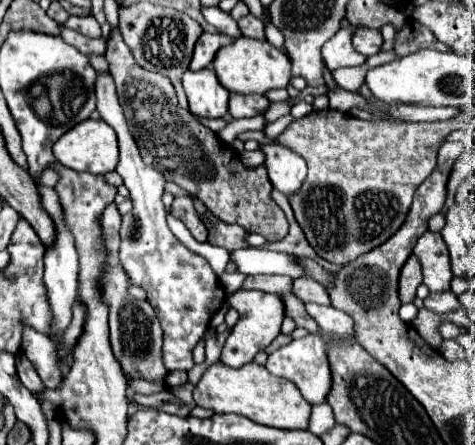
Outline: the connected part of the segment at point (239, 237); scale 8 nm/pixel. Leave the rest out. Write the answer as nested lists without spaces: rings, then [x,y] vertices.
[[[195,201],[195,209],[197,213],[205,213],[211,221],[213,221],[213,229],[209,231],[209,243],[211,245],[219,245],[219,247],[225,247],[229,251],[235,251],[235,249],[241,249],[241,247],[247,247],[245,243],[245,229],[239,227],[239,225],[229,225],[229,223],[223,223],[219,219],[215,219],[201,201]]]

